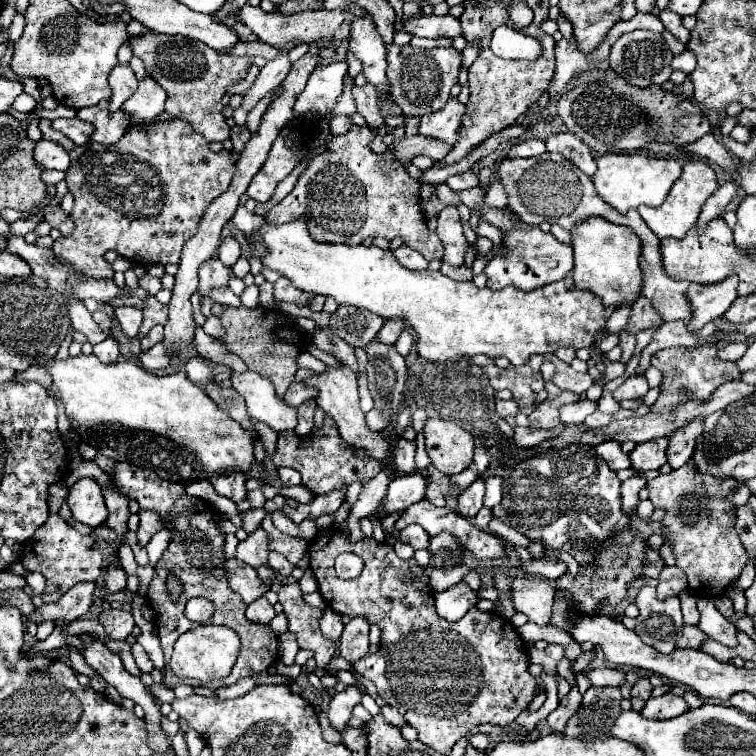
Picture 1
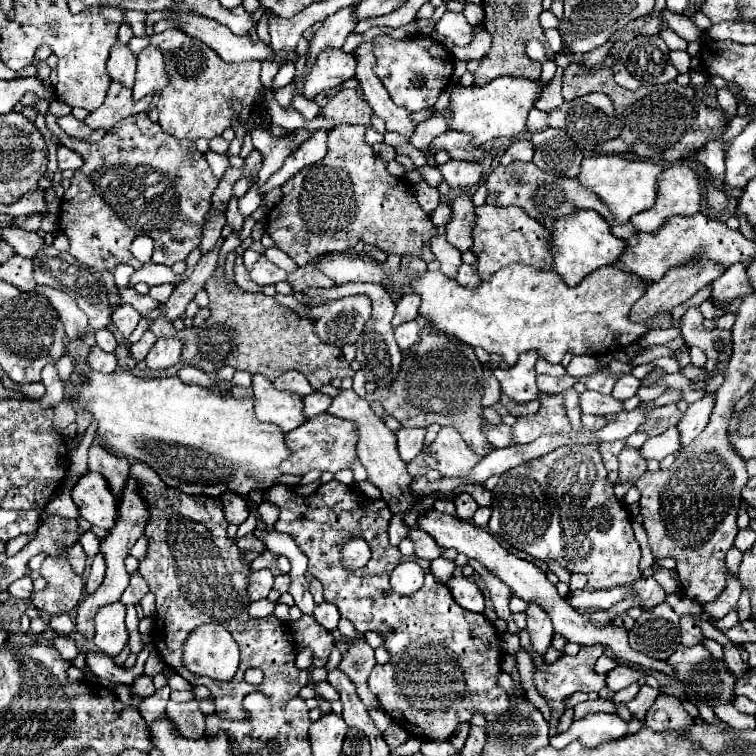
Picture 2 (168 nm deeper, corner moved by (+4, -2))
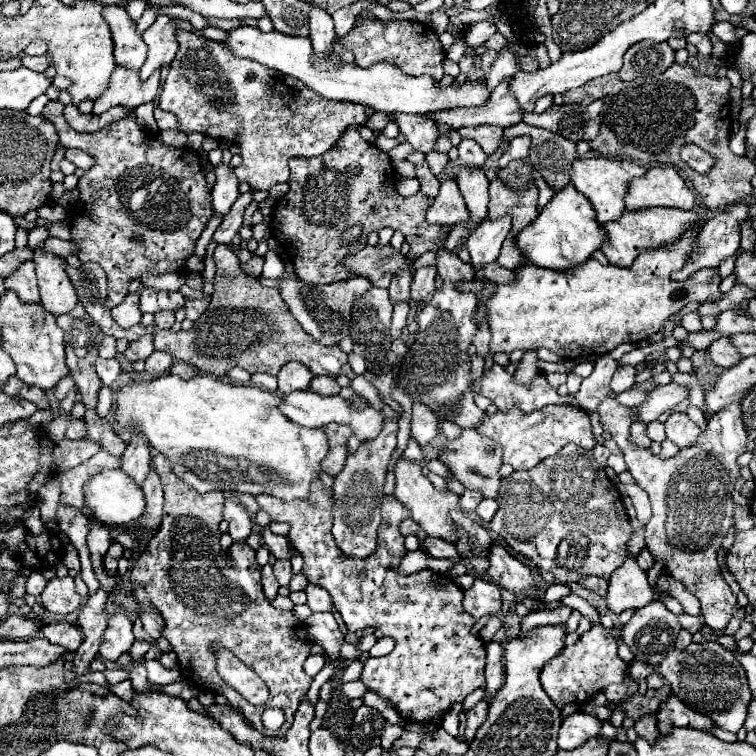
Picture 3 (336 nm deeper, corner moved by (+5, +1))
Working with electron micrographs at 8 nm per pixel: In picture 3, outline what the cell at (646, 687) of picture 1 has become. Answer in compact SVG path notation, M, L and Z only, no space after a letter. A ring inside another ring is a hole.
M651 715L641 717L641 719L635 723L635 731L637 731L641 737L647 737L649 741L655 741L655 737L659 737L657 721L655 721L655 717L651 717Z

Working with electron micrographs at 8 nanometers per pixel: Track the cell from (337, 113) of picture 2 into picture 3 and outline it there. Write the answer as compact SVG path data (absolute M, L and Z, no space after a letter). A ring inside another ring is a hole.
M179 31L177 35L179 35L177 37L179 51L177 51L175 61L171 63L171 69L163 83L159 107L175 113L179 117L181 131L185 131L185 133L199 131L199 133L213 137L217 141L229 141L229 143L243 146L243 160L240 166L235 168L235 173L237 173L239 181L249 183L251 189L269 189L275 183L289 181L289 167L287 167L289 157L321 155L329 147L335 145L339 135L349 125L353 125L353 123L363 125L367 121L365 107L359 103L325 99L307 87L293 89L293 87L287 87L283 81L277 81L277 89L273 89L275 77L271 77L267 73L267 67L259 65L257 61L235 57L227 49L225 43L205 39L197 33Z

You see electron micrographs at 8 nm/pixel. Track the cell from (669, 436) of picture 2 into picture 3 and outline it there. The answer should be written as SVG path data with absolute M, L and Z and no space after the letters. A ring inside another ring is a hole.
M673 413L667 419L667 439L671 439L675 445L689 447L699 437L701 429L687 417L687 413Z

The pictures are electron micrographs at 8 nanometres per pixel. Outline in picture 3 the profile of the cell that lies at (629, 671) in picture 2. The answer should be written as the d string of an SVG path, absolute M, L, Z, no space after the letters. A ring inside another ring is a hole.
M631 661L629 663L629 673L635 681L641 681L641 679L647 679L651 673L655 673L655 669L647 663L641 663L641 661Z

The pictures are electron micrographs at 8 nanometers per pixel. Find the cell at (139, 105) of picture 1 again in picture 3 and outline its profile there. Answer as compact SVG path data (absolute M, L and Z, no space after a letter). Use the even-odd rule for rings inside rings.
M159 15L155 19L155 23L145 29L143 33L143 41L147 43L149 47L149 53L147 53L147 59L141 67L141 79L147 79L155 69L159 67L165 67L173 61L177 49L179 49L179 43L177 43L177 19L169 17L169 15Z

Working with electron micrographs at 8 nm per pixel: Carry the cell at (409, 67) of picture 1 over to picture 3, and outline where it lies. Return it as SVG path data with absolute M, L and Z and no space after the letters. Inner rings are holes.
M361 19L353 25L353 29L345 35L345 37L339 37L339 43L353 51L355 55L355 61L357 65L365 67L365 65L373 65L377 61L389 61L393 65L397 65L403 73L407 75L431 75L435 81L441 81L443 77L443 59L445 59L445 53L443 53L443 47L439 43L439 37L437 33L433 31L433 27L425 25L425 23L417 23L417 21L379 21L379 19Z

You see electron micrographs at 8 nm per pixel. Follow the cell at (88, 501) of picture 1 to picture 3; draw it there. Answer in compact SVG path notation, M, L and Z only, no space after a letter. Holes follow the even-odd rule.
M105 469L93 475L83 491L85 503L103 523L127 525L135 523L145 513L143 489L135 487L135 481L121 469Z

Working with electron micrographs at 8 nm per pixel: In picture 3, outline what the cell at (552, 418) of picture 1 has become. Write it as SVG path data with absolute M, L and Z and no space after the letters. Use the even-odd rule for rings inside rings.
M545 405L531 413L523 413L521 409L509 409L507 413L495 411L493 415L485 413L477 431L497 441L503 449L503 463L509 463L515 469L531 469L545 457L559 453L567 443L575 443L583 449L593 449L597 445L591 433L589 413L575 405Z

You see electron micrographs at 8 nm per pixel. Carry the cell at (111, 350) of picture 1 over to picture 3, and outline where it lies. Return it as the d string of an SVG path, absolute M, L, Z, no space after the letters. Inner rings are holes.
M99 357L97 363L95 363L95 369L97 369L97 375L101 377L103 385L111 385L117 379L117 375L121 373L117 359L101 359Z

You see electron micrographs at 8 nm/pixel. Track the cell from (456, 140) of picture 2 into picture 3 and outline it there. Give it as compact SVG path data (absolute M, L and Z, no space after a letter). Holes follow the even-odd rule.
M481 125L481 127L461 127L459 129L461 137L467 139L475 139L479 141L479 145L483 147L483 151L487 155L495 153L503 143L505 143L505 137L503 137L503 129L497 127L497 125Z

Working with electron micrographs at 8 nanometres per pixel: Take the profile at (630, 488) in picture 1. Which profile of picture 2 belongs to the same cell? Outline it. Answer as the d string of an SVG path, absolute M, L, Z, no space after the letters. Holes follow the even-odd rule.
M624 448L620 452L618 484L636 484L636 480L646 472L646 460L638 454L636 448Z

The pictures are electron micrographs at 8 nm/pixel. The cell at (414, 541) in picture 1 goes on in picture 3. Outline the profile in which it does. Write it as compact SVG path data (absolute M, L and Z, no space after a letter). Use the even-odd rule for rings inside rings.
M427 537L421 545L421 549L425 553L429 553L431 557L437 557L437 559L451 559L451 561L461 561L461 555L459 551L455 549L453 543L447 543L443 539L435 539L435 537Z

